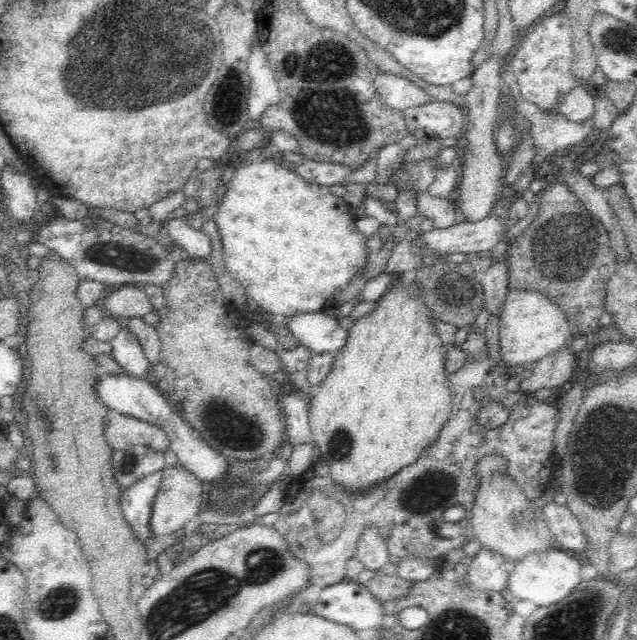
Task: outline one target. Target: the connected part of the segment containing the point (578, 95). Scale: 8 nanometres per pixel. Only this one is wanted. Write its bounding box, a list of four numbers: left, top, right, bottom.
[556,85,595,123]

